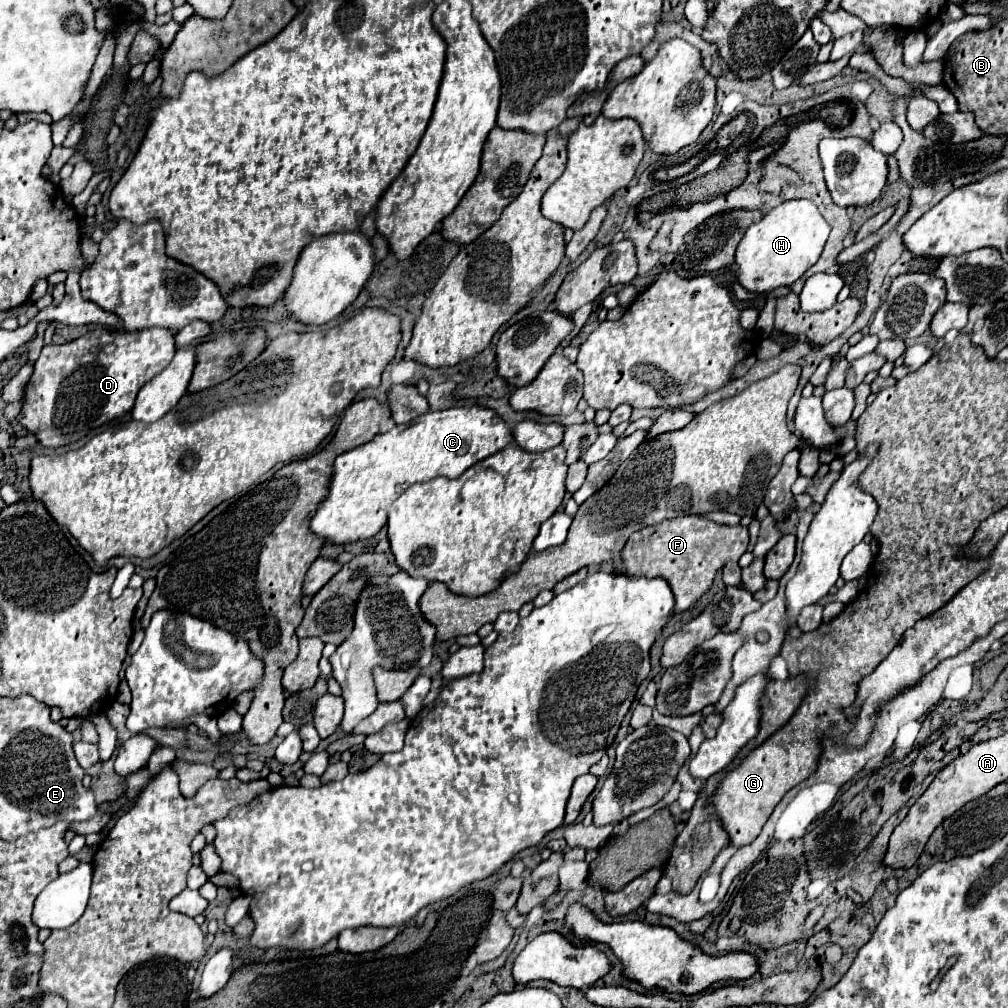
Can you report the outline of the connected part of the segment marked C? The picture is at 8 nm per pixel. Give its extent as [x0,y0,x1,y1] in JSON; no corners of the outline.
[310,407,512,543]

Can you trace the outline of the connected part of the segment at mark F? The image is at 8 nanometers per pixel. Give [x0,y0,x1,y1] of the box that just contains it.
[622,515,748,611]

